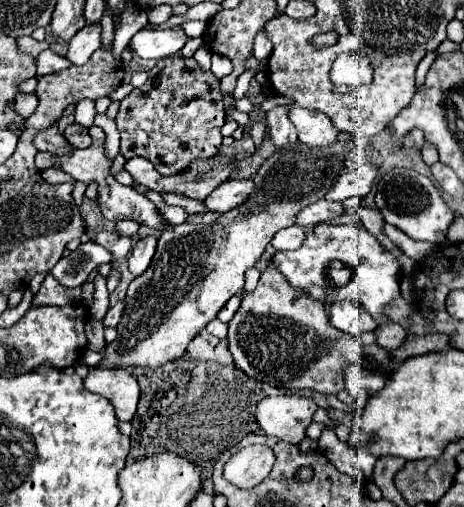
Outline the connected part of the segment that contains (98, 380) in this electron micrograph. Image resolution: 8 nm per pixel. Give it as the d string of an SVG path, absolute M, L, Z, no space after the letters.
M100 365L92 367L84 379L84 387L110 399L120 421L130 421L134 417L140 389L136 379L126 369L108 369Z

